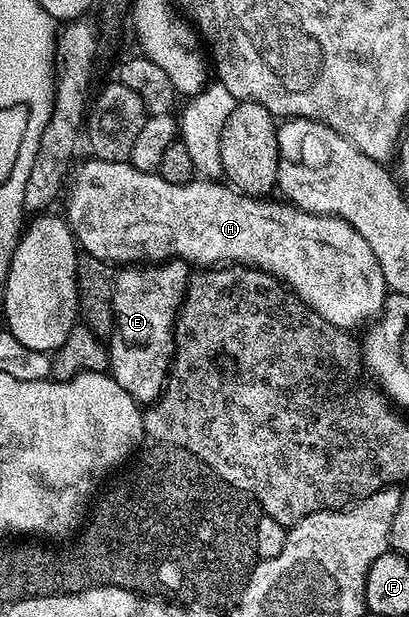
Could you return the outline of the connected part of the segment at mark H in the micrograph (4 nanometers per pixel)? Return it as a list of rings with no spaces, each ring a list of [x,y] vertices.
[[[88,159],[80,165],[80,163],[72,166],[71,172],[67,178],[67,184],[63,190],[63,202],[65,201],[65,210],[63,216],[69,223],[70,229],[73,231],[74,237],[77,239],[78,246],[88,256],[99,259],[100,261],[108,261],[117,267],[125,267],[130,263],[160,263],[170,259],[179,261],[188,261],[193,267],[225,267],[232,263],[237,267],[248,267],[251,269],[263,270],[264,273],[271,274],[274,278],[281,281],[306,306],[315,310],[323,319],[326,319],[333,326],[351,331],[355,327],[376,320],[377,317],[384,312],[385,301],[389,296],[389,288],[385,278],[383,278],[382,267],[375,258],[375,253],[371,249],[371,245],[367,243],[363,235],[359,231],[355,231],[353,227],[341,217],[323,216],[318,213],[304,212],[297,208],[296,205],[288,203],[280,203],[276,205],[272,199],[258,199],[256,197],[245,196],[244,193],[238,192],[237,189],[230,187],[228,184],[218,183],[213,179],[194,179],[186,185],[176,185],[169,183],[163,179],[158,172],[148,173],[147,171],[139,171],[134,165],[128,161],[98,161],[96,159]]]

